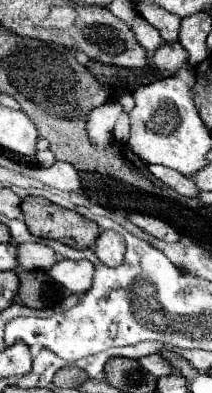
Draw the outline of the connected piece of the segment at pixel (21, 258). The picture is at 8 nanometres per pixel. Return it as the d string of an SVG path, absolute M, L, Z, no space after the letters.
M23 242L17 246L17 264L23 270L47 270L53 266L55 254L45 244Z

